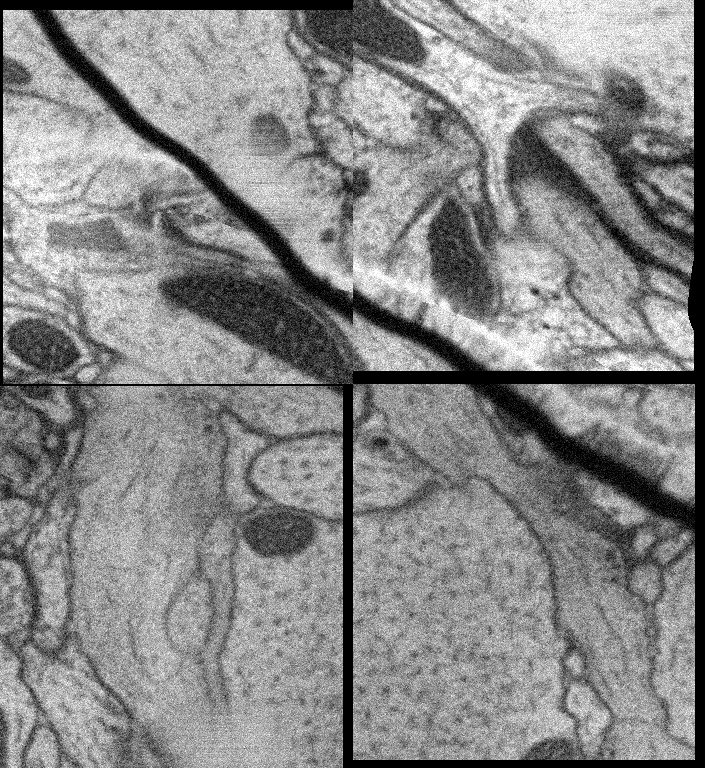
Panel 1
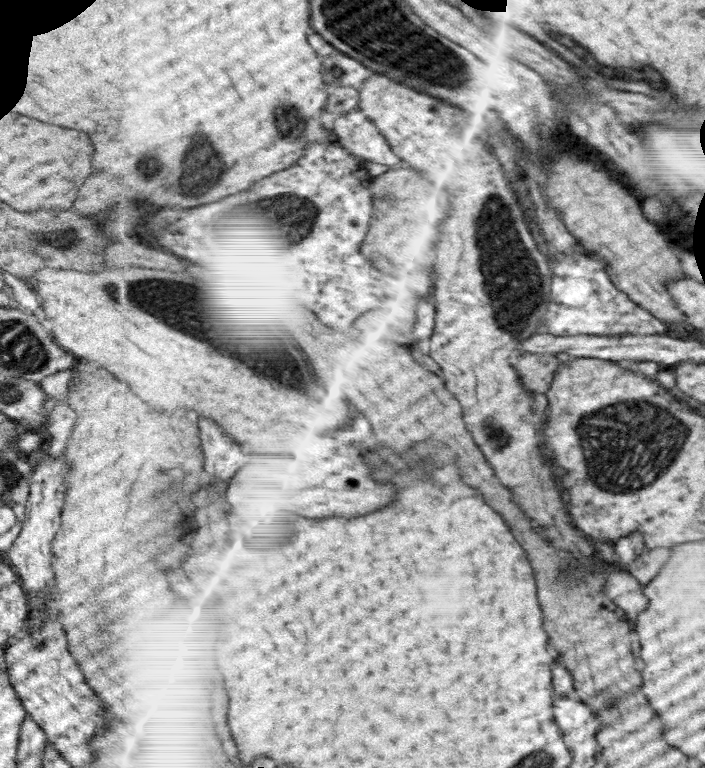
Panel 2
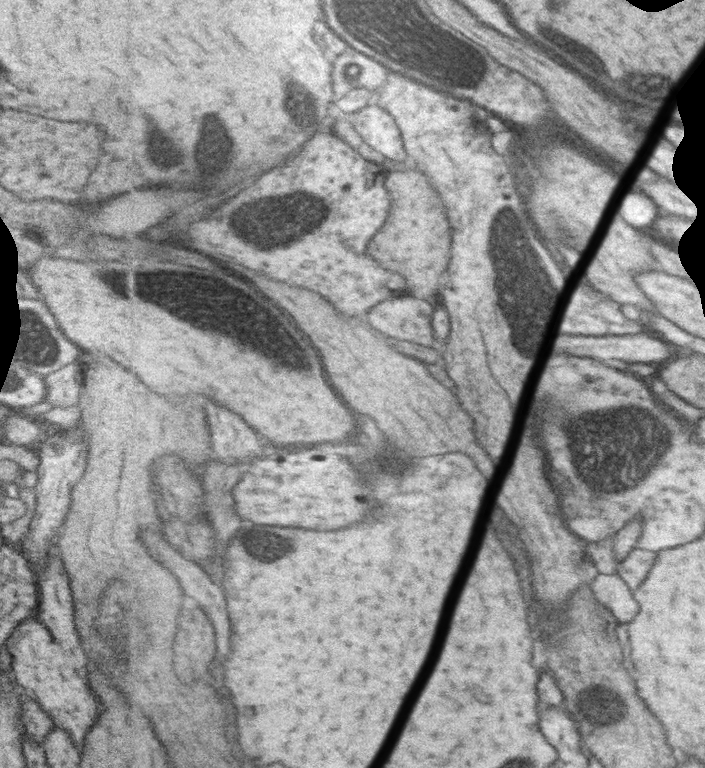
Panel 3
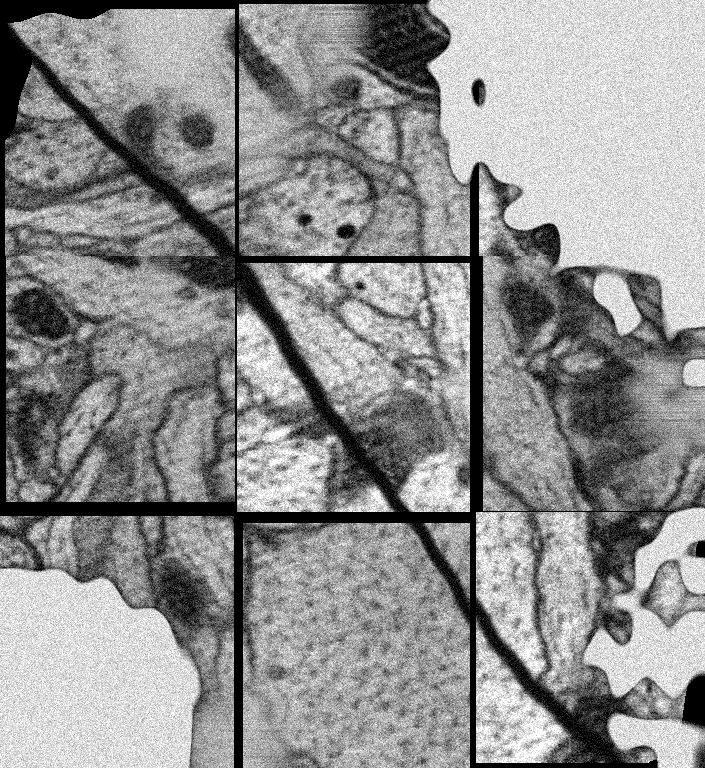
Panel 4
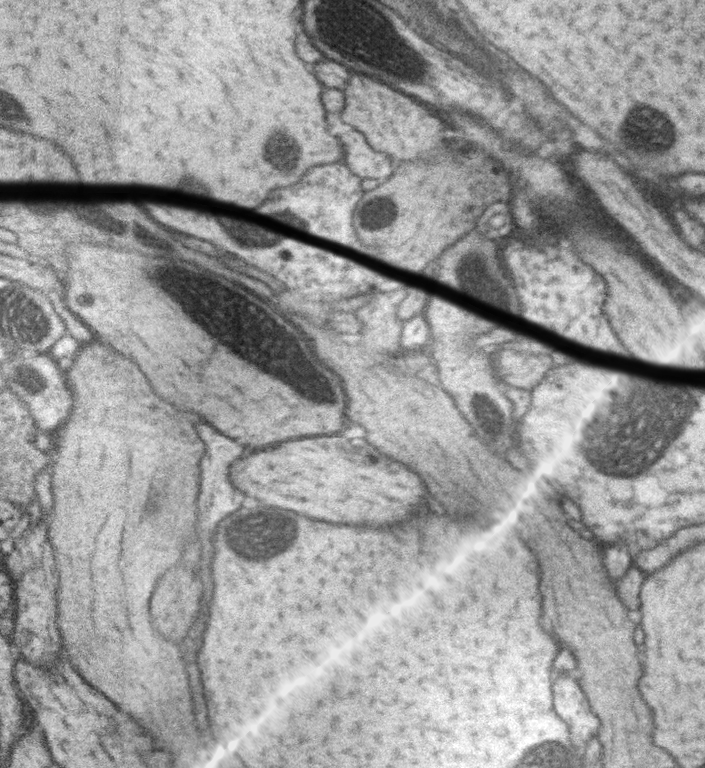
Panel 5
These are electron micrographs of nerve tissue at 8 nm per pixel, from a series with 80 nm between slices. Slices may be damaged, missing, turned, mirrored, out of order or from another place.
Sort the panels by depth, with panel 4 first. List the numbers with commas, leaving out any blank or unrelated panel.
4, 3, 2, 1, 5

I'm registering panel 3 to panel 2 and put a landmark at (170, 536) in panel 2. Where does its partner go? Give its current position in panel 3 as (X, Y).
(180, 531)

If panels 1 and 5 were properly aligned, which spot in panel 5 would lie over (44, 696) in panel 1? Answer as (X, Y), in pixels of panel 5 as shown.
(32, 693)

